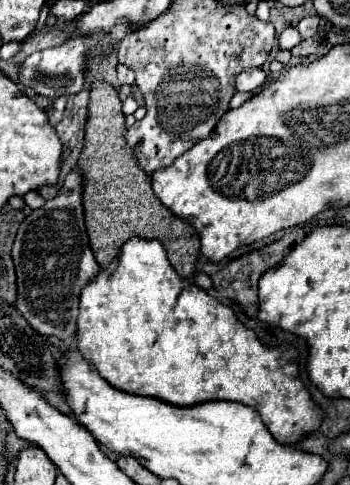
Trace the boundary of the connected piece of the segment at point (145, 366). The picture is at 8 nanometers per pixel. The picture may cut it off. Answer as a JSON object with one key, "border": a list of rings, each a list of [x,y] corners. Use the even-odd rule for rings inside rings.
{"border":[[[132,237],[128,239],[122,247],[120,247],[120,253],[118,257],[114,259],[116,267],[114,271],[102,271],[94,277],[94,281],[86,283],[86,287],[82,289],[80,293],[80,315],[78,315],[78,323],[76,323],[76,349],[82,353],[82,357],[86,361],[90,361],[98,373],[108,379],[108,383],[116,389],[122,389],[122,391],[128,391],[128,393],[136,393],[136,395],[148,395],[148,397],[156,397],[156,399],[162,399],[162,401],[168,401],[168,403],[176,403],[180,407],[188,407],[188,405],[196,405],[196,403],[204,403],[204,401],[236,401],[236,403],[242,403],[242,405],[248,405],[248,407],[254,407],[264,425],[268,427],[268,431],[272,433],[272,437],[280,443],[294,443],[298,441],[302,435],[306,433],[312,433],[320,427],[320,419],[322,419],[322,411],[314,405],[314,401],[310,399],[310,393],[306,391],[306,387],[302,385],[300,377],[298,377],[298,365],[290,359],[296,357],[296,351],[294,349],[288,349],[288,347],[282,347],[282,349],[268,349],[264,347],[254,331],[246,329],[234,309],[230,305],[224,305],[222,301],[218,301],[216,297],[208,295],[204,289],[200,289],[198,285],[194,285],[192,281],[188,279],[182,279],[170,265],[168,257],[166,257],[166,251],[164,247],[158,243],[158,241],[148,241],[148,239],[142,239],[142,237]]]}

